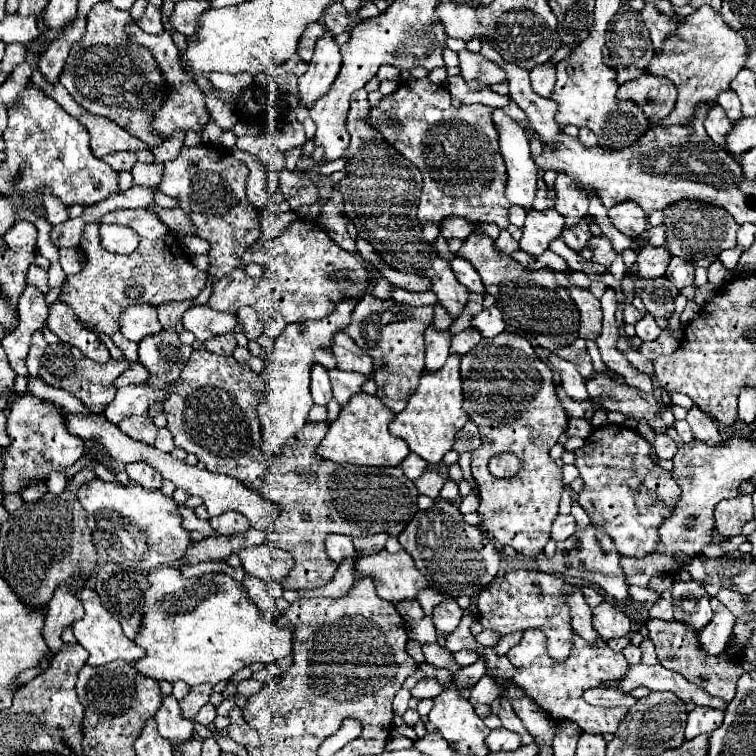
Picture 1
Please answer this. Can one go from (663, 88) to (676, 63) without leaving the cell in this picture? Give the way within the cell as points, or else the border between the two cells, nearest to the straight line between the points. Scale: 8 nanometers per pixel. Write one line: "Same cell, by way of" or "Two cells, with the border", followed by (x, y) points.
Two cells, with the border (646, 74), (668, 77), (676, 85), (678, 91), (678, 97), (673, 110), (658, 126)

